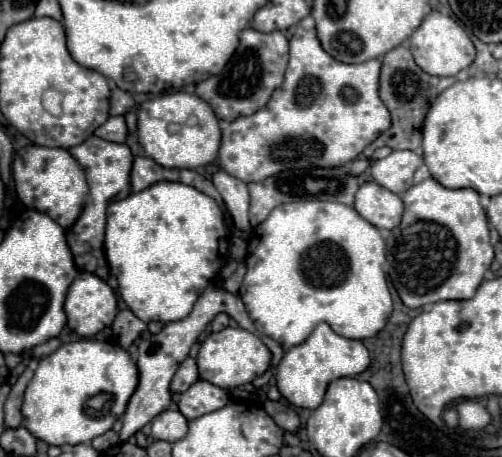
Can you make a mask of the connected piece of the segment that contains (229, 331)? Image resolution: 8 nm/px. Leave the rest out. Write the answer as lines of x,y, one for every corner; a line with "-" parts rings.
229,326
217,334
211,334
201,344
199,354
197,354
197,364
199,364
201,380
207,380
219,388
237,388
237,386
253,382
253,378
257,378
269,370
271,352
257,334
247,332
243,328

